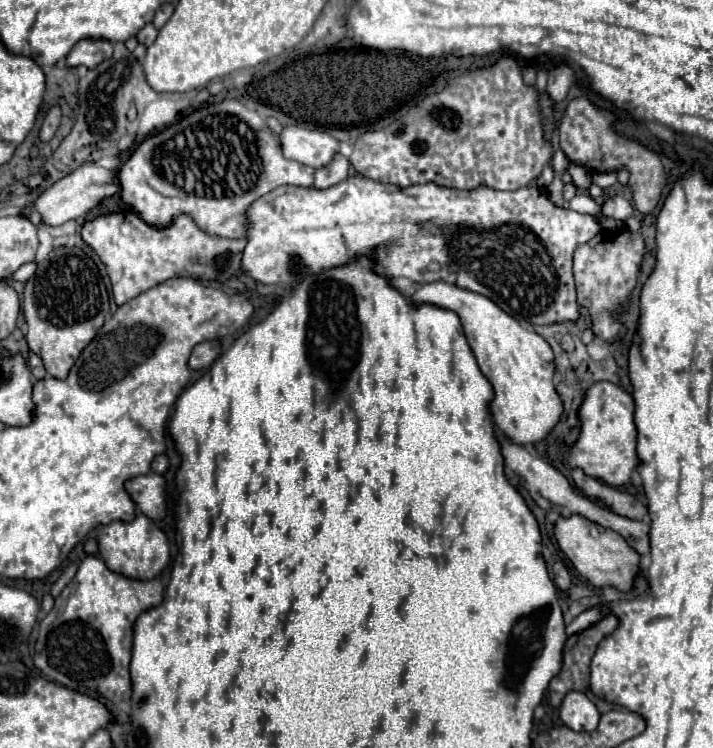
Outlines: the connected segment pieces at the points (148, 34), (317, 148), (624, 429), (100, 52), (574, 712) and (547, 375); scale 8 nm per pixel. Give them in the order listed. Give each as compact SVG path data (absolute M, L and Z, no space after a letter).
M148 22L140 32L138 32L138 42L142 42L142 44L146 44L146 46L150 46L154 40L156 40L156 36L158 36L158 30L154 28L154 24L152 22Z
M284 126L278 134L282 152L286 158L302 162L312 168L326 166L334 152L338 152L338 140L326 132L302 128L302 126Z
M596 382L594 386L588 388L586 400L582 402L578 414L580 414L580 422L582 422L582 432L580 432L578 442L572 448L572 454L564 462L568 466L582 468L588 476L594 476L594 478L598 478L610 486L630 484L632 472L640 464L640 458L638 458L636 446L634 446L634 398L614 382Z
M84 38L80 40L66 58L68 66L86 66L96 68L102 60L112 56L112 42L102 38Z
M568 692L560 706L560 720L574 732L592 732L598 726L600 712L582 692Z
M446 282L424 284L412 300L416 304L434 304L454 310L462 322L468 344L478 360L482 374L494 388L494 400L490 402L492 418L514 444L536 444L544 440L558 424L564 404L554 386L554 354L550 344L536 332L524 330L512 316L502 312L490 298L458 288Z

